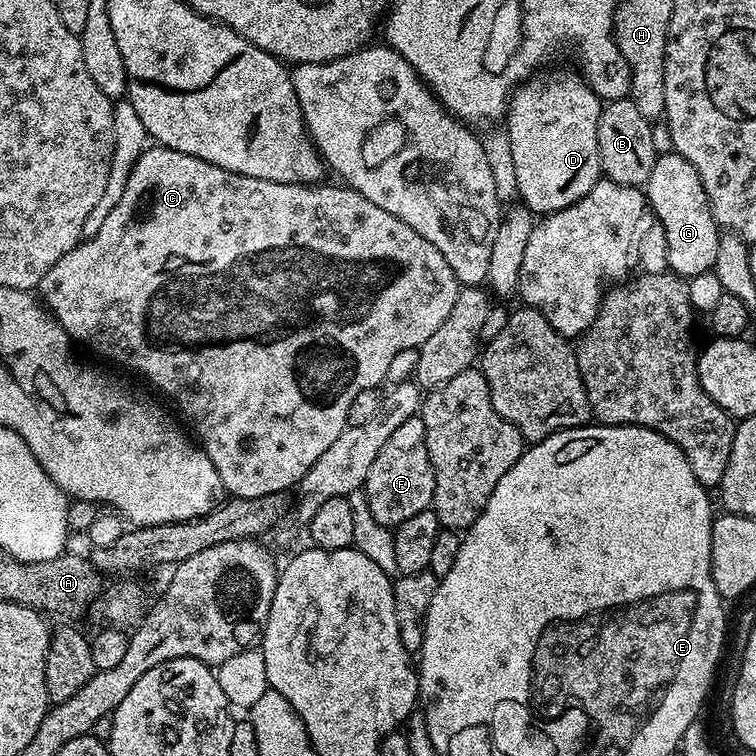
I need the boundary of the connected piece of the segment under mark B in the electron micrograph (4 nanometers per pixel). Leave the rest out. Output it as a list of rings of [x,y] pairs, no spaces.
[[[631,98],[608,100],[600,109],[598,118],[598,158],[600,171],[605,177],[626,186],[647,185],[650,170],[658,155],[656,140],[652,137],[653,125],[634,106]]]

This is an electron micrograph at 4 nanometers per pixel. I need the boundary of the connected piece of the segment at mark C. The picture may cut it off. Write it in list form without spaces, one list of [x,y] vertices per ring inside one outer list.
[[[145,147],[126,182],[126,190],[122,190],[122,198],[118,198],[118,206],[110,210],[98,234],[89,240],[81,240],[70,254],[54,262],[38,289],[47,311],[56,317],[77,345],[85,344],[98,355],[109,356],[112,360],[124,356],[130,367],[137,368],[154,387],[161,388],[180,407],[181,414],[196,427],[195,439],[210,462],[214,462],[214,470],[218,470],[218,478],[222,478],[222,486],[229,497],[262,498],[266,494],[295,489],[306,470],[310,470],[310,466],[338,442],[348,427],[350,401],[361,390],[379,389],[396,356],[419,349],[426,338],[442,326],[446,314],[450,314],[454,306],[458,291],[456,275],[450,270],[450,262],[442,258],[433,244],[423,240],[415,230],[406,226],[406,222],[394,218],[394,214],[374,206],[374,202],[353,188],[320,187],[324,186],[279,184],[250,178],[227,172],[202,158],[182,154],[173,148]]]

